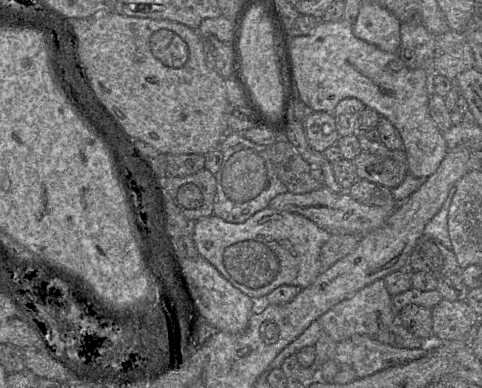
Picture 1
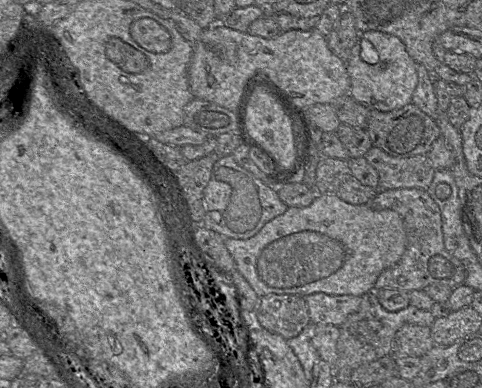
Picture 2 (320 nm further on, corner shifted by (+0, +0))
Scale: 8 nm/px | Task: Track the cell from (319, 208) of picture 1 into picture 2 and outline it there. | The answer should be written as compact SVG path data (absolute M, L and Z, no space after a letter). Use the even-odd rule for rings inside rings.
M418 188L378 190L369 206L374 210L390 209L397 212L403 219L406 232L405 252L395 265L379 275L374 292L391 288L409 293L415 290L423 290L429 285L442 285L455 289L464 284L465 267L460 260L446 250L441 213L438 205L426 190Z

